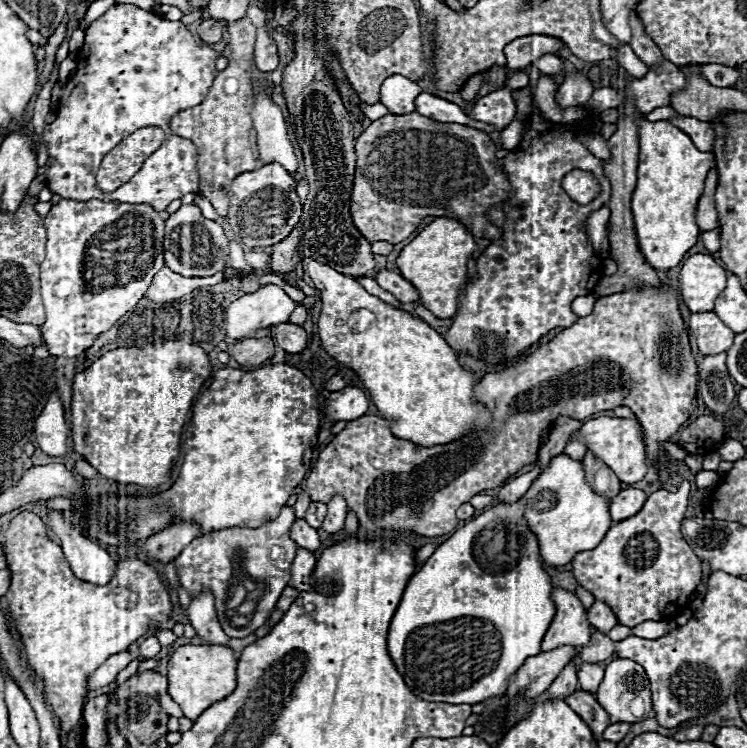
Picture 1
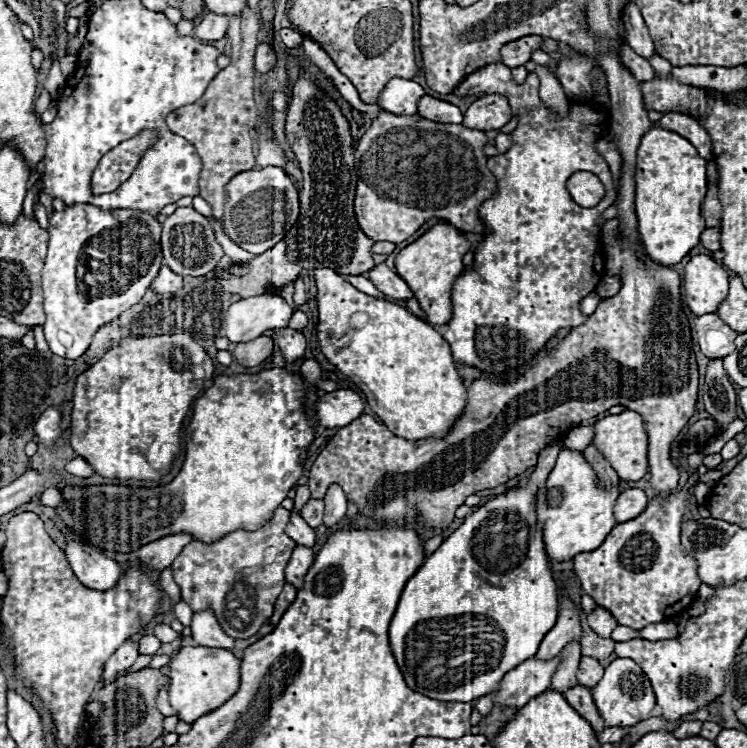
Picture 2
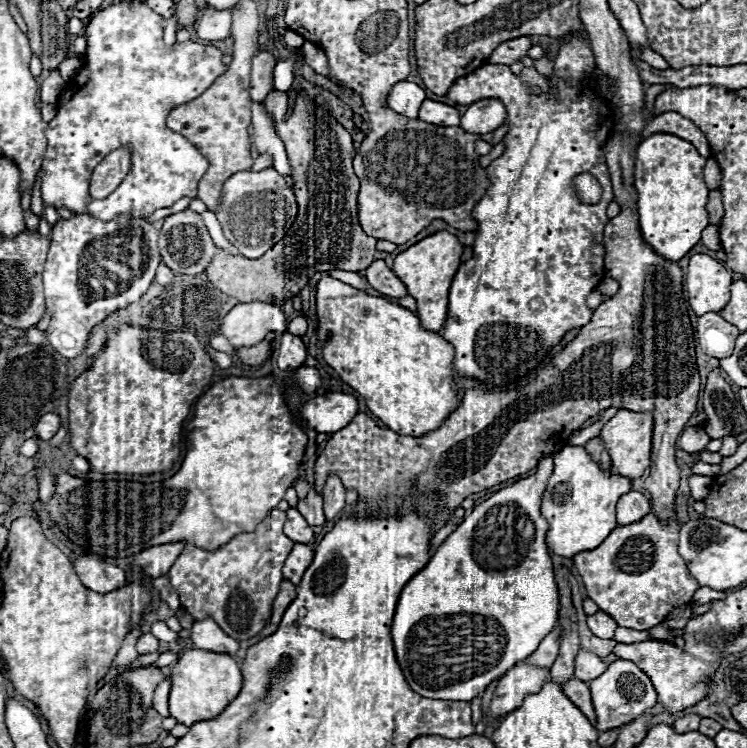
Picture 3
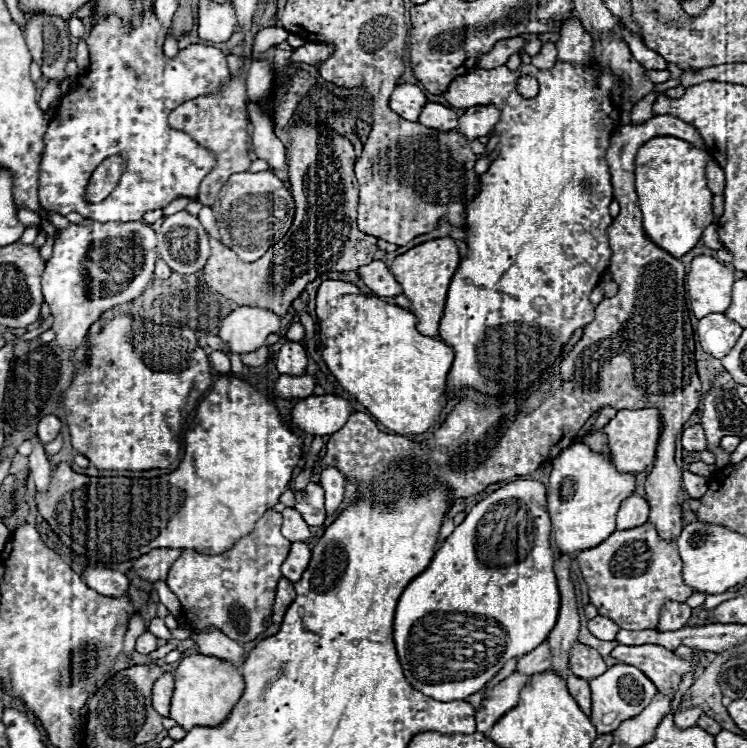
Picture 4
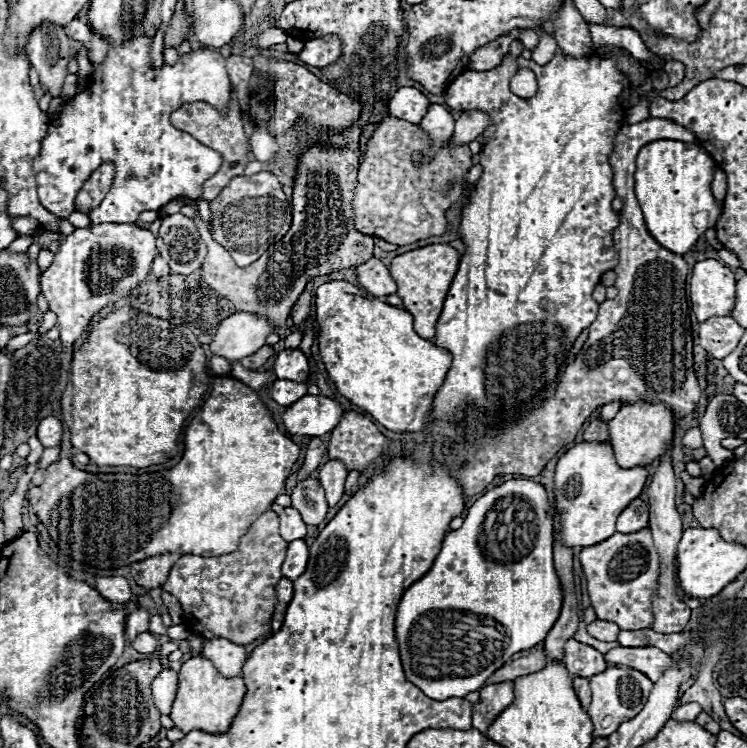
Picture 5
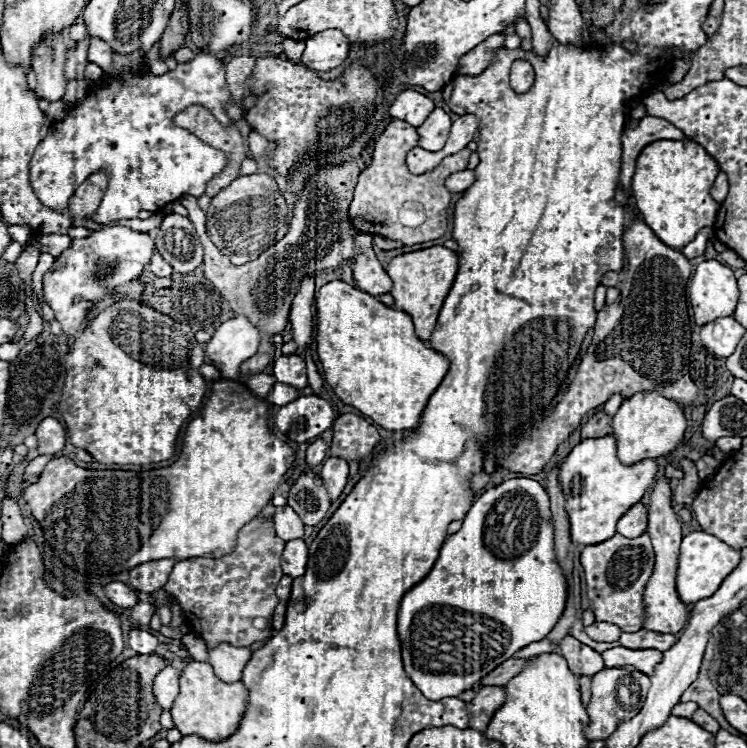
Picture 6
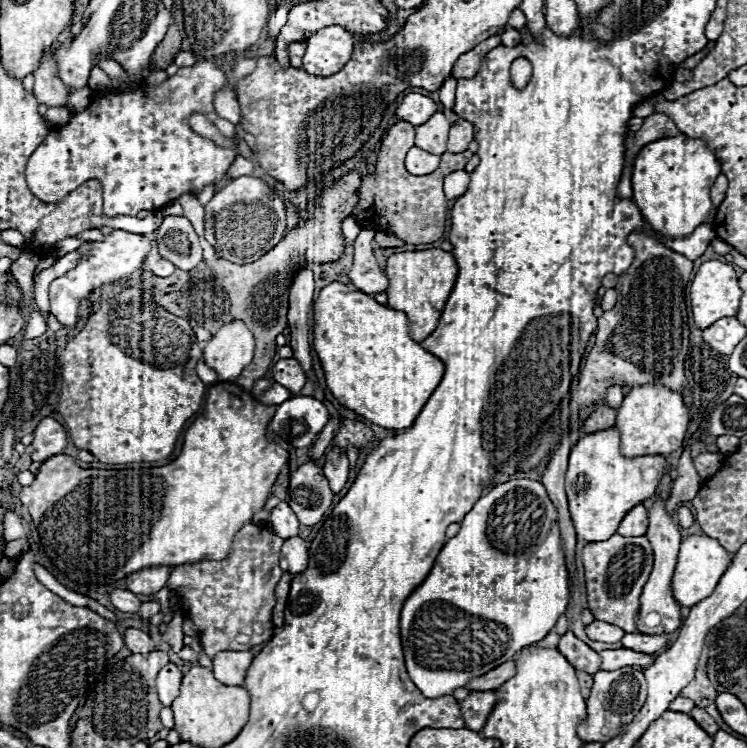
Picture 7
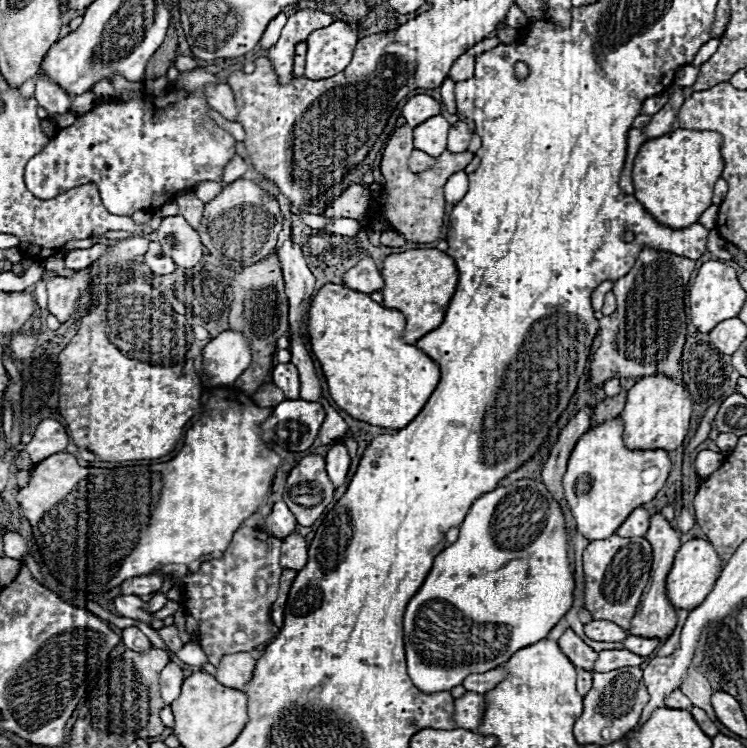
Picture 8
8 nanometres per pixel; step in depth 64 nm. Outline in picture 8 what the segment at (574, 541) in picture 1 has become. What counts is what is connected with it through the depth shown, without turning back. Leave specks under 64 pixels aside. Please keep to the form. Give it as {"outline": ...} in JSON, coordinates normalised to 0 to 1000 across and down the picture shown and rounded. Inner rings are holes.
{"outline":[[[830,556],[790,572],[771,591],[760,615],[760,628],[752,639],[760,676],[771,693],[771,706],[787,722],[819,717],[846,682],[876,668],[897,634],[900,618],[892,602],[841,602],[833,580],[835,567],[830,564]]]}

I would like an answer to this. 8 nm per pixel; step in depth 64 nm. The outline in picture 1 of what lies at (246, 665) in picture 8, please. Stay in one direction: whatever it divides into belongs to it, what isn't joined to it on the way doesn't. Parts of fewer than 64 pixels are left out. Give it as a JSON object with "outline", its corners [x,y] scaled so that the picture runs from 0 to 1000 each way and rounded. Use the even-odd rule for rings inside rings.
{"outline":[[[273,791],[265,799],[254,802],[252,826],[262,842],[262,850],[270,853],[276,861],[305,864],[308,853],[295,840],[295,832],[289,826],[289,816],[286,816],[286,799],[281,791]]]}

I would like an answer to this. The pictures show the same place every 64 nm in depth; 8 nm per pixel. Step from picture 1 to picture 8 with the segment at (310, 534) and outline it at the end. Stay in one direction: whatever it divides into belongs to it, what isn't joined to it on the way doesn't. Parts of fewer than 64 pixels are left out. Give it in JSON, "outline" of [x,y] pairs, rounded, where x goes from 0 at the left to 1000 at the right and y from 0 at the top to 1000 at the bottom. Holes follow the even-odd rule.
{"outline":[[[369,671],[361,690],[356,693],[353,709],[369,719],[383,719],[386,714],[391,714],[396,706],[396,693],[394,687],[386,682],[386,676],[380,671]]]}

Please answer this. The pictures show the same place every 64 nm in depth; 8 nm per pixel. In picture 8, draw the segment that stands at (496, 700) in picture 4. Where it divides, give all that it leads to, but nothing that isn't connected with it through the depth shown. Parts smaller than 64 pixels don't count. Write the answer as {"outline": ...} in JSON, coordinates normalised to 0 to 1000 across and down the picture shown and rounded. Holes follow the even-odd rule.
{"outline":[[[624,925],[621,930],[610,933],[610,939],[608,939],[608,965],[610,965],[610,971],[637,979],[643,960],[645,960],[643,941],[645,941],[643,928]]]}

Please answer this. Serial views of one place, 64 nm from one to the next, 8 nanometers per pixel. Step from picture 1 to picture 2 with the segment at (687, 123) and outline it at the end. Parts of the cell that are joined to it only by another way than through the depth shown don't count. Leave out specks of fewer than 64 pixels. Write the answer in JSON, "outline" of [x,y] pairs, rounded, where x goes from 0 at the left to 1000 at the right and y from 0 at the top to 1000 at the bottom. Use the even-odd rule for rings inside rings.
{"outline":[[[892,150],[876,168],[884,168],[884,171],[892,171],[892,174],[900,174],[916,184],[921,184],[932,201],[937,203],[940,211],[953,211],[953,190],[950,190],[950,182],[948,176],[924,155],[918,152],[910,152],[910,150]]]}

